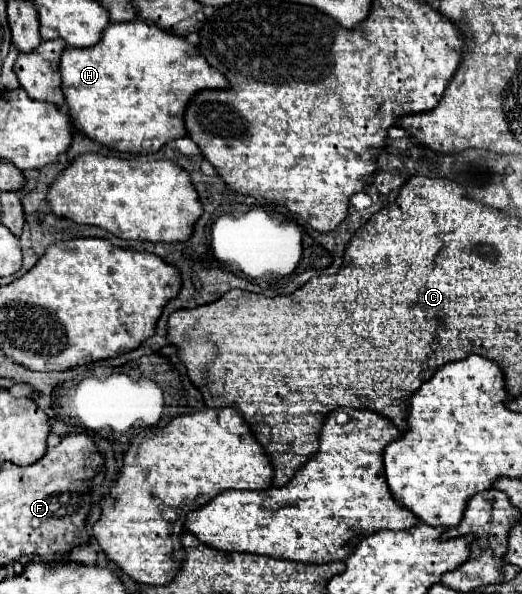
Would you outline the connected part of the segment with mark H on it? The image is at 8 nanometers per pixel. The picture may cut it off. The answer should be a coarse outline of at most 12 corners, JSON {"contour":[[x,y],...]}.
{"contour":[[153,24],[65,48],[73,126],[119,152],[185,136],[183,110],[227,88]]}

